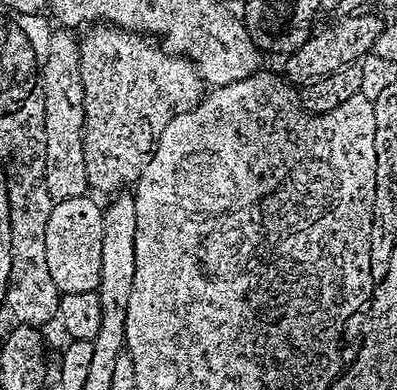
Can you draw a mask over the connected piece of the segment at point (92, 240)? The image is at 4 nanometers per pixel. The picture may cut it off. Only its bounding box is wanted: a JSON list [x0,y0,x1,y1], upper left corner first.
[47,194,103,294]

